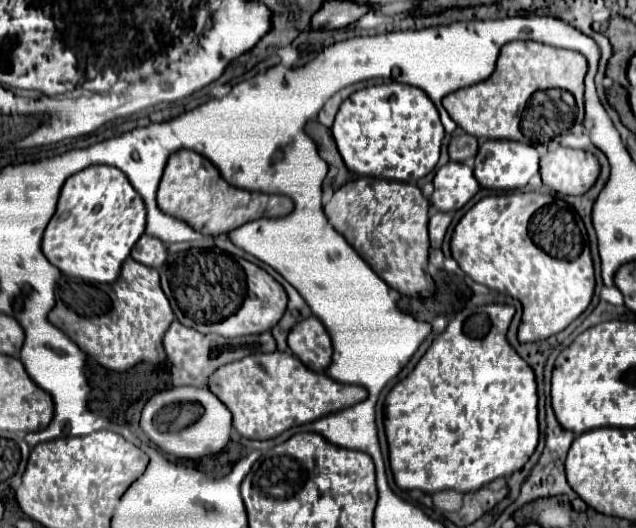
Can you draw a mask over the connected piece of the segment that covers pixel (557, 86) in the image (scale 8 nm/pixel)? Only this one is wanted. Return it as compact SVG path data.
M514 41L502 47L496 69L486 81L446 95L442 105L458 127L474 137L512 139L538 147L564 135L576 123L576 117L580 133L586 71L586 57L578 51L558 49L536 41Z

